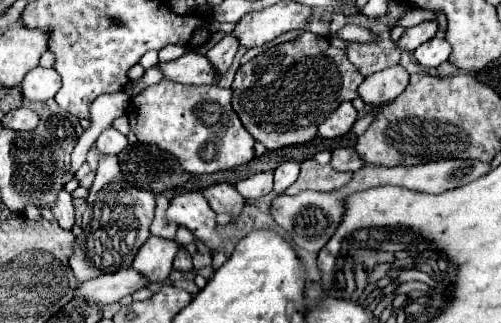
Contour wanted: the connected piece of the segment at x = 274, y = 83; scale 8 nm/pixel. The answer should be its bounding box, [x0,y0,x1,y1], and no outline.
[233,32,365,150]

